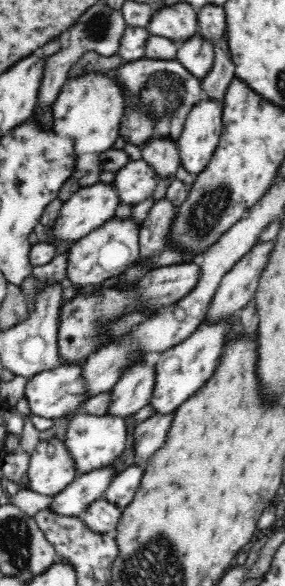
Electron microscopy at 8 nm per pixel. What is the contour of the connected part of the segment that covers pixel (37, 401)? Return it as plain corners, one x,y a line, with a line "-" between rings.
61,365
29,378
24,397
31,414
54,419
78,410
88,398
81,370
75,365

